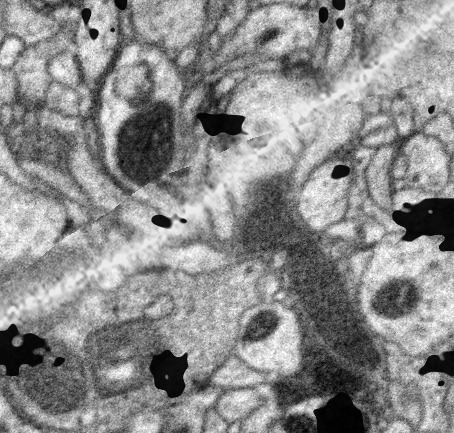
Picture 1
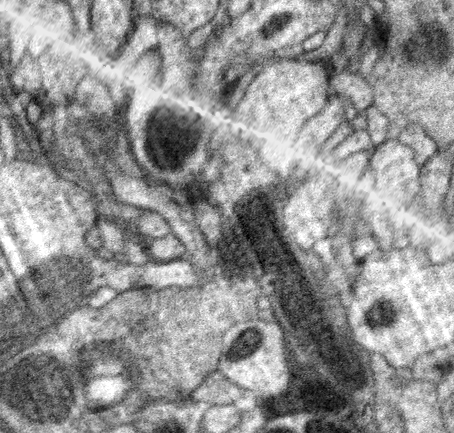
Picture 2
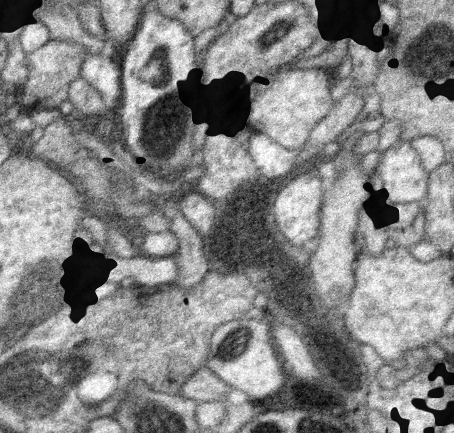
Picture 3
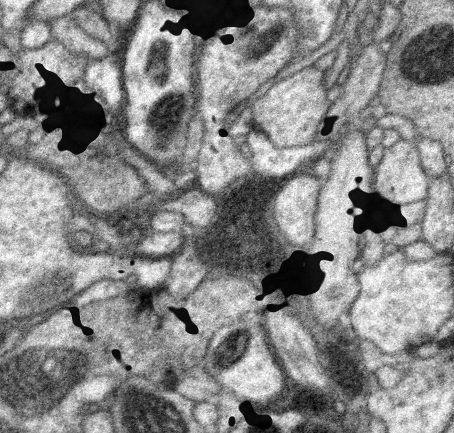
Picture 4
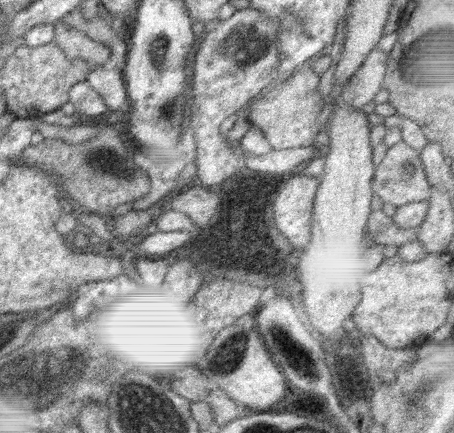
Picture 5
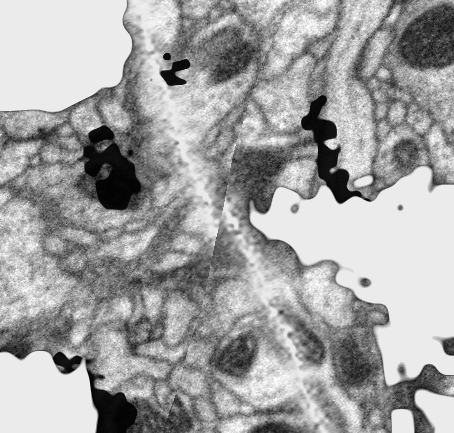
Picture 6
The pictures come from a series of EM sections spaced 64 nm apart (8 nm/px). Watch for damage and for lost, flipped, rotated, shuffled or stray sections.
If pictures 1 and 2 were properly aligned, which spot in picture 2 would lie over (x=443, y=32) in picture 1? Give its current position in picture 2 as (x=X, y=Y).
(x=444, y=31)

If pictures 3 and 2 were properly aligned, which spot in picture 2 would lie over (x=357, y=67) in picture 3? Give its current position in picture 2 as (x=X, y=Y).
(x=349, y=63)

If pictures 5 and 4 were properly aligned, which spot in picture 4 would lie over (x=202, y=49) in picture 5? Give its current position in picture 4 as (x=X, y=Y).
(x=202, y=49)

